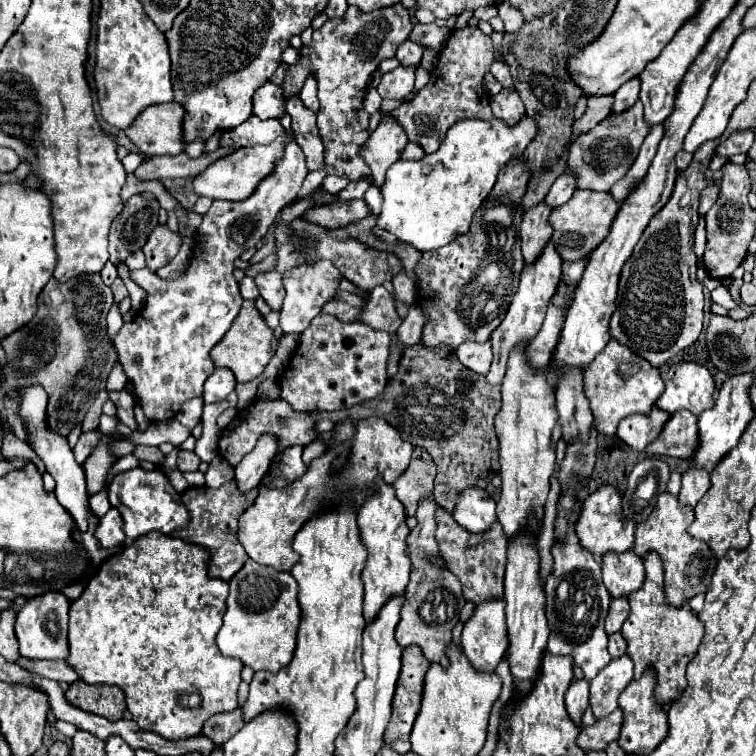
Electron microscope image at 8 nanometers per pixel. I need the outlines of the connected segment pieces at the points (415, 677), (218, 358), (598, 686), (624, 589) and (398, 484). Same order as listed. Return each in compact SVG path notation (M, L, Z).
M411 645L403 649L403 667L399 673L397 689L391 705L391 723L385 731L385 745L389 745L395 753L411 751L411 729L421 705L423 693L423 677L429 669L429 661L423 657L421 649Z
M245 301L227 335L211 349L211 359L215 361L215 367L231 369L237 381L253 381L265 371L275 351L277 351L277 343L273 331L267 327L265 319L255 309L255 301Z
M627 655L611 661L607 667L603 667L603 671L599 671L599 675L589 683L589 703L595 719L603 719L617 709L617 699L623 693L623 689L631 683L631 679L633 663Z
M625 551L623 555L607 553L601 561L603 583L611 597L629 597L637 591L645 579L643 561L635 557L633 551Z
M415 447L407 471L393 483L395 497L403 503L407 517L413 517L419 501L431 495L433 479L435 463L431 455L423 447Z

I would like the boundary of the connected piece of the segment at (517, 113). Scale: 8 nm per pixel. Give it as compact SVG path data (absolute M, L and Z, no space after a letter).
M503 89L499 95L491 97L491 109L493 109L493 115L505 121L507 125L519 123L519 119L523 119L525 115L523 101L513 89Z

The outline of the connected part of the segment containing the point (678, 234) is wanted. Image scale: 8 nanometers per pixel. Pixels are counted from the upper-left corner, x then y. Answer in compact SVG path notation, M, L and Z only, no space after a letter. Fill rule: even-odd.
M723 137L707 141L693 153L691 165L677 177L671 199L653 215L619 277L617 309L611 317L609 333L619 343L629 343L629 349L645 357L653 367L665 365L667 359L693 345L703 327L703 287L695 277L697 257L693 253L693 233L697 225L699 193L707 183L705 169L721 139ZM683 195L691 195L689 207L679 207ZM671 221L675 221L675 227L669 227Z

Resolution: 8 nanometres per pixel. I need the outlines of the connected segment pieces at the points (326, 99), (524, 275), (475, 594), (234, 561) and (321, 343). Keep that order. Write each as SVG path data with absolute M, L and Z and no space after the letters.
M397 3L393 7L377 9L371 13L361 13L357 7L349 7L343 17L327 19L327 23L313 31L311 43L299 47L301 59L295 65L289 65L287 75L283 79L283 97L297 95L309 75L317 79L319 91L319 133L325 145L325 169L331 175L347 175L349 181L355 179L371 179L371 169L359 157L363 143L369 139L367 123L369 113L363 109L363 99L367 93L367 85L371 73L383 59L395 57L397 47L407 41L413 29L409 11Z
M549 241L545 245L541 257L535 263L523 267L523 271L519 275L519 287L517 287L517 293L513 295L513 301L511 301L509 309L507 309L507 315L491 335L493 363L491 363L491 371L487 373L489 383L499 385L503 381L505 365L507 365L507 357L509 357L511 349L519 341L531 341L537 335L537 331L541 329L541 323L543 323L545 313L547 313L547 303L555 295L555 289L557 289L557 283L559 283L559 277L561 277L561 271L559 271L561 265L563 265L563 259L559 259L559 255L555 251L555 243Z
M439 507L437 515L437 543L441 557L445 559L447 569L461 581L463 595L467 601L473 601L475 605L487 601L487 599L499 599L503 597L503 575L505 575L505 563L507 563L507 537L503 533L503 527L495 523L491 531L483 531L483 535L475 535L459 527L447 511Z
M229 481L217 489L189 487L187 491L181 493L181 503L187 507L187 511L191 511L191 523L187 527L183 527L183 531L173 531L171 535L179 537L187 543L203 545L211 551L211 559L209 559L209 575L211 577L229 581L247 561L247 553L241 547L241 543L237 541L237 523L239 523L239 517L245 513L245 509L251 507L251 503L255 501L257 491L259 489L241 493L237 489L237 483Z
M319 315L303 331L301 341L293 353L287 371L281 375L281 399L285 399L295 411L337 411L347 409L375 395L383 393L387 385L387 355L389 355L389 333L375 331L365 323L341 323L331 315Z

